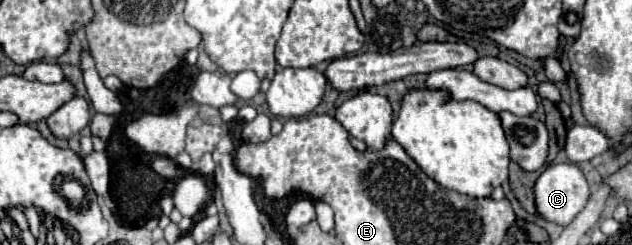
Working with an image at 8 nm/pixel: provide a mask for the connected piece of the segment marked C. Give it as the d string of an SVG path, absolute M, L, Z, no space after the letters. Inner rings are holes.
M563 163L563 165L549 165L541 177L535 183L535 203L537 203L537 211L543 219L557 223L557 225L569 225L575 215L587 205L591 195L589 183L583 175L583 171L575 165L575 163Z

